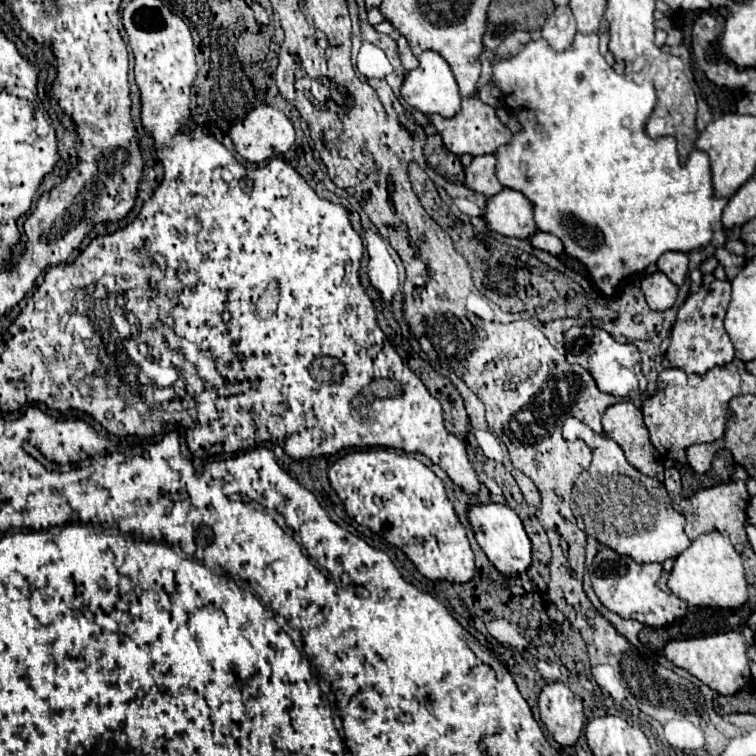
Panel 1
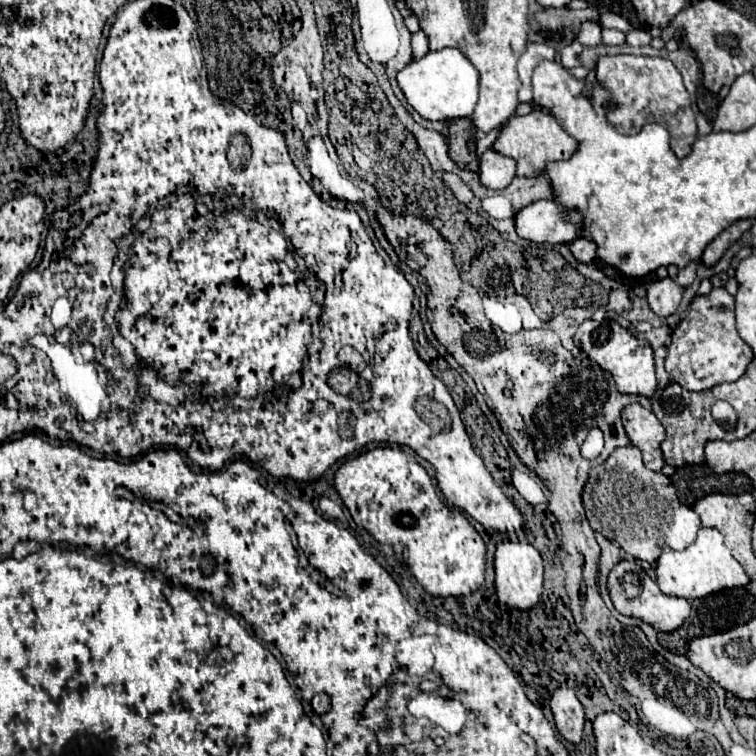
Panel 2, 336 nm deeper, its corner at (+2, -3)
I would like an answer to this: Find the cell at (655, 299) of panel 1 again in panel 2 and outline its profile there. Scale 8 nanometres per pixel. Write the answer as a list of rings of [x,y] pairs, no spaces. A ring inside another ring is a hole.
[[[670,277],[654,281],[648,287],[648,305],[656,315],[668,317],[678,309],[680,299],[682,299],[682,291],[684,289],[680,285],[676,285]]]

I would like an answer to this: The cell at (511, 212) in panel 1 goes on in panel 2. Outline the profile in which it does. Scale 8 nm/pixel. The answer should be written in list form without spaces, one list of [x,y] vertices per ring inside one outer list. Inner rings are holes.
[[[540,199],[520,209],[514,217],[516,233],[534,243],[570,243],[578,237],[582,217],[578,211],[562,211],[552,199]]]

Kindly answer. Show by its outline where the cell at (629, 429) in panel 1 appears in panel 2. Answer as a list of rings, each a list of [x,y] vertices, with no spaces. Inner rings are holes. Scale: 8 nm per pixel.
[[[638,403],[626,405],[622,409],[622,425],[626,429],[630,443],[642,451],[646,467],[652,471],[660,471],[666,465],[660,451],[664,429],[656,415],[648,409],[642,409]]]

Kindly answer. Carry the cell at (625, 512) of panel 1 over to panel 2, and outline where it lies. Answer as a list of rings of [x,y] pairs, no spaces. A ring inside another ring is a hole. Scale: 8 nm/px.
[[[618,447],[610,453],[610,457],[598,465],[592,467],[590,477],[584,485],[582,503],[586,509],[586,517],[590,521],[590,527],[598,533],[602,533],[606,539],[614,539],[630,557],[654,563],[658,555],[662,553],[662,547],[670,547],[674,551],[686,549],[700,531],[700,517],[686,505],[682,505],[676,497],[676,489],[672,487],[670,479],[662,473],[650,471],[642,463],[642,453],[638,447]]]

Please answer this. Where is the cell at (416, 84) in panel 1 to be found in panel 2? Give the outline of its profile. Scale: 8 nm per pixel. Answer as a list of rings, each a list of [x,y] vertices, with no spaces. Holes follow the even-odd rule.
[[[440,49],[406,65],[398,73],[398,87],[422,119],[450,121],[472,115],[478,101],[478,71],[458,49]]]

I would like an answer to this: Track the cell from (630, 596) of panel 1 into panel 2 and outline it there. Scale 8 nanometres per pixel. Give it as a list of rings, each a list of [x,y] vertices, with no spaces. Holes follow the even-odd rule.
[[[622,559],[622,563],[618,563],[618,567],[614,567],[614,571],[610,571],[608,593],[610,593],[610,599],[612,599],[614,607],[622,615],[642,619],[648,625],[652,625],[656,631],[674,631],[690,615],[690,603],[686,599],[678,599],[678,597],[664,595],[658,589],[658,583],[652,581],[646,575],[646,571],[638,563],[634,563],[630,559]]]

